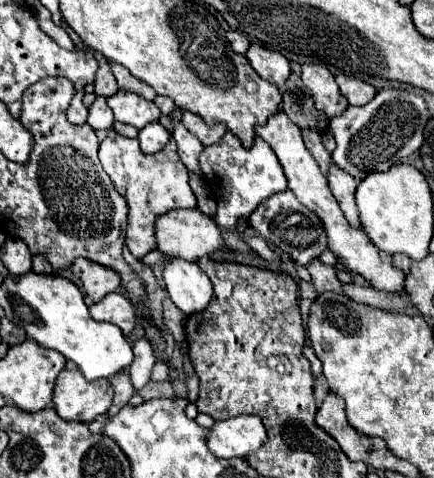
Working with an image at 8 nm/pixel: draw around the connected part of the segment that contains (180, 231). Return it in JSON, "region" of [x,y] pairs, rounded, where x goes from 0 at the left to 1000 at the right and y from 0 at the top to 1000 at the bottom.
{"region":[[[406,437],[359,462],[359,504],[364,521],[392,538],[419,538],[429,546],[456,550],[465,538],[484,538],[502,525],[530,525],[530,513],[512,500],[507,479],[493,458],[470,450],[461,437]]]}

